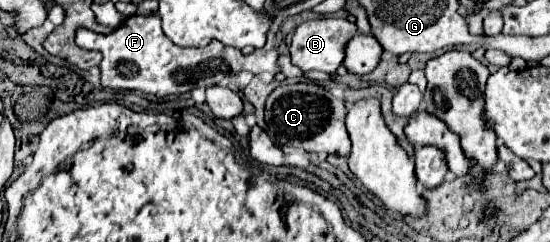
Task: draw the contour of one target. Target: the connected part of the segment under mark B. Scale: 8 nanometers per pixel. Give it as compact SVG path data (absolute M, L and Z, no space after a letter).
M323 17L315 21L301 23L291 41L291 63L299 69L317 69L325 73L335 73L345 57L345 43L357 33L357 25L347 19L337 17Z

